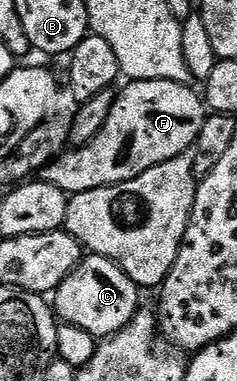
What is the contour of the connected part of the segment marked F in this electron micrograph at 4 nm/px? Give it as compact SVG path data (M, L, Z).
M165 80L125 83L102 130L87 144L65 151L44 169L42 176L69 194L121 184L175 156L183 156L196 143L206 119L206 104L195 87Z

